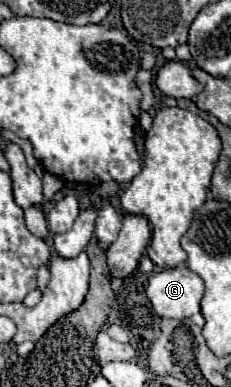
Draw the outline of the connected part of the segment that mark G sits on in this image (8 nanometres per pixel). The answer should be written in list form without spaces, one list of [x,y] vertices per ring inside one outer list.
[[[185,264],[169,270],[161,270],[149,278],[149,286],[145,288],[147,298],[153,304],[153,312],[161,318],[189,318],[199,312],[199,302],[203,298],[205,286],[203,280],[191,272]]]

